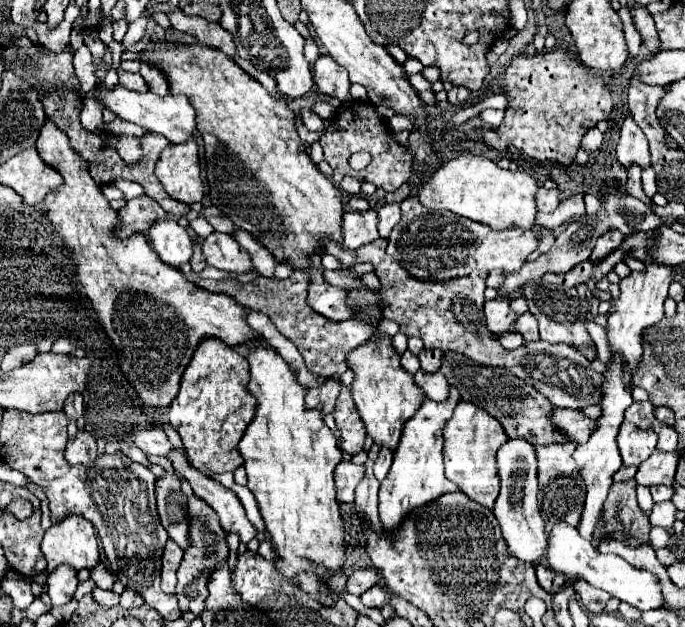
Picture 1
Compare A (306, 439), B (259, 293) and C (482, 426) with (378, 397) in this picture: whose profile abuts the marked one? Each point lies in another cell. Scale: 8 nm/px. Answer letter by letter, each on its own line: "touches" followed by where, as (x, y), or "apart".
A: apart
B: touches (353, 349)
C: apart

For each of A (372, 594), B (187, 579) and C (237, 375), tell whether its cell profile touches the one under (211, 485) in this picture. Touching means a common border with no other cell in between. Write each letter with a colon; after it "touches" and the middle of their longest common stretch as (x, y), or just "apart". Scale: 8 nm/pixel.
A: apart
B: touches (213, 510)
C: touches (194, 466)

